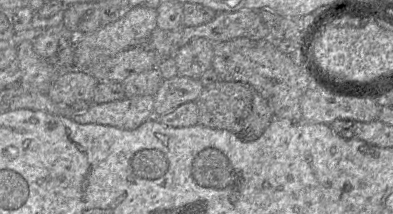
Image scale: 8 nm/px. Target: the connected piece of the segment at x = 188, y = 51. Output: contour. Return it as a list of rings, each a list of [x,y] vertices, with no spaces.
[[[204,37],[194,38],[174,53],[178,76],[199,78],[212,67],[213,45]]]

